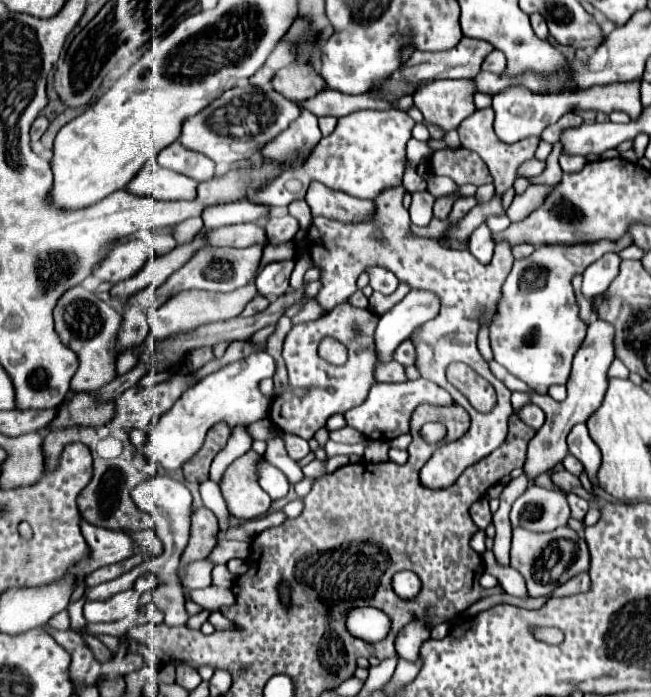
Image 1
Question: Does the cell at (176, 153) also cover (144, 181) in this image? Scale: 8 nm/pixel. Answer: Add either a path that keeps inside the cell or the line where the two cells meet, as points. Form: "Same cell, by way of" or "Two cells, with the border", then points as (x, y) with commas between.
Two cells, with the border (156, 158), (162, 167), (186, 175), (186, 177), (191, 177), (199, 182)

